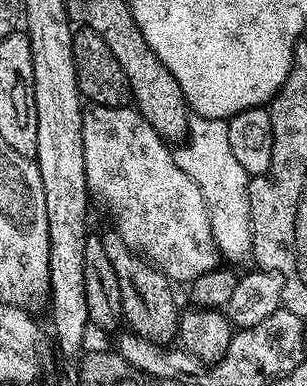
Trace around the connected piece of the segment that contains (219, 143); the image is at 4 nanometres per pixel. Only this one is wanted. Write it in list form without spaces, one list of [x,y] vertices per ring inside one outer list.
[[[191,117],[188,137],[173,151],[173,155],[180,172],[187,174],[204,196],[221,257],[231,258],[234,262],[249,259],[254,248],[248,204],[251,175],[244,172],[228,145],[227,119]]]

